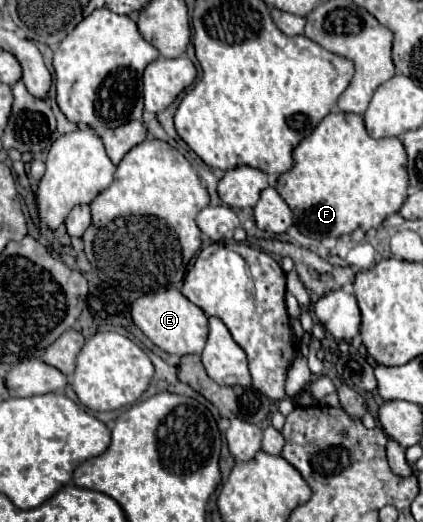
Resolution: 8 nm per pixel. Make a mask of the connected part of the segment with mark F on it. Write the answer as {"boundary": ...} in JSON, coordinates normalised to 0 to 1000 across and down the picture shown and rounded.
{"boundary":[[[778,216],[697,285],[693,324],[655,343],[655,370],[683,393],[693,408],[693,431],[726,454],[806,454],[839,439],[891,439],[910,416],[943,404],[962,377],[962,297],[953,274],[939,262],[882,266],[868,259],[858,224],[839,216]]]}

